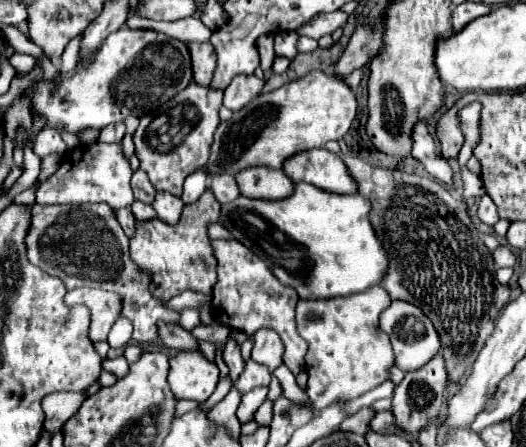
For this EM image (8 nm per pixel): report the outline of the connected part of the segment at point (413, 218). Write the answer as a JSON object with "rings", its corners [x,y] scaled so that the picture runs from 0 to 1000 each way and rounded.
{"rings":[[[648,349],[648,358],[663,376],[671,403],[679,403],[679,430],[709,456],[702,492],[740,573],[740,600],[724,626],[724,640],[740,653],[743,667],[793,680],[793,689],[800,689],[823,720],[831,747],[838,752],[838,796],[846,805],[854,864],[873,864],[876,846],[895,832],[922,761],[930,747],[937,747],[941,711],[968,676],[968,644],[941,626],[933,564],[914,541],[907,510],[892,492],[888,456],[865,447],[835,407],[819,398],[736,376],[709,376],[675,349]]]}

